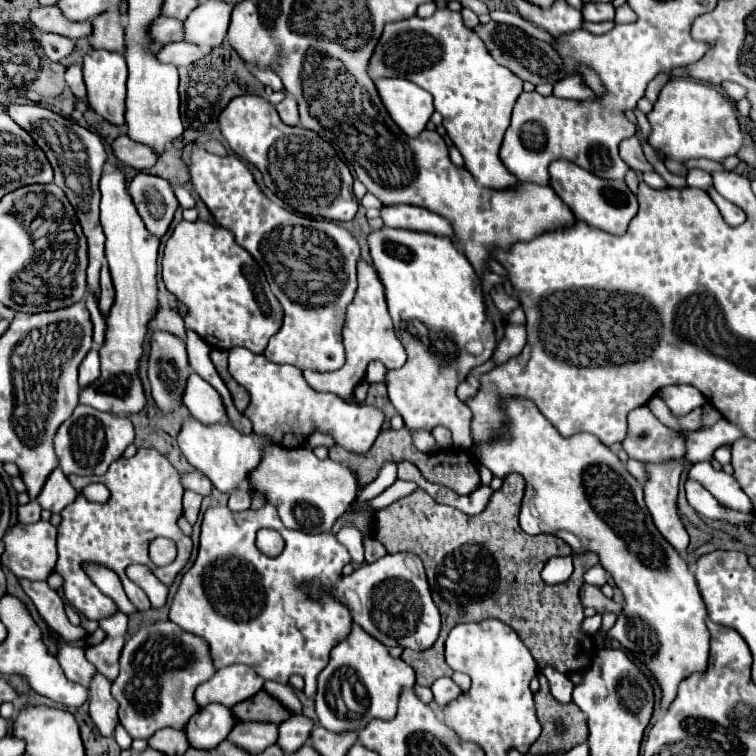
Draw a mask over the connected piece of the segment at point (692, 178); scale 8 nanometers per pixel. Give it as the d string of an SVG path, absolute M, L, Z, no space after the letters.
M690 169L686 179L688 179L688 187L698 187L698 189L704 189L704 191L708 191L712 187L710 173L702 171L702 169Z

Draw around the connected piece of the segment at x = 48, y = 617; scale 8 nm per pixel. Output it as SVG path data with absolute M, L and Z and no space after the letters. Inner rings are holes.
M18 579L18 581L20 581L20 587L24 589L24 593L36 605L38 613L42 615L42 619L56 633L60 633L60 637L64 641L78 641L80 637L86 635L86 631L82 627L74 627L66 619L64 601L58 597L58 593L54 589L50 589L46 583L40 583L40 581L28 581L28 579Z

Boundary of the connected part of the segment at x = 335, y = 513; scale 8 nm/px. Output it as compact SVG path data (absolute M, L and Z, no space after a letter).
M264 447L260 465L248 475L248 485L252 495L264 495L266 501L278 509L278 515L288 529L300 529L302 533L310 535L330 531L332 523L352 505L358 495L356 477L348 467L332 459L322 461L306 447Z

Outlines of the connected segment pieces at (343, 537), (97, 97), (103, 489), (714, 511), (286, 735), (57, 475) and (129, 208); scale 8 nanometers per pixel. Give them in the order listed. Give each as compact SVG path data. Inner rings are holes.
M352 527L340 529L340 533L336 535L336 539L340 539L340 543L348 549L348 553L350 553L350 557L352 557L352 563L358 563L358 565L364 563L362 533L360 533L358 529L352 529Z
M94 51L84 57L84 83L88 105L112 125L124 125L126 61L120 53Z
M92 483L82 491L83 495L91 502L104 503L110 497L107 487L101 483Z
M688 479L686 481L686 495L688 495L688 503L704 517L710 517L710 519L720 519L720 521L726 521L726 523L732 523L732 525L750 525L754 521L752 515L746 515L746 513L740 513L740 511L734 511L730 507L724 507L720 505L698 481L694 479Z
M296 715L296 719L288 719L288 721L284 721L284 723L280 723L280 727L278 727L278 741L276 741L276 745L286 753L286 755L290 755L290 753L294 753L294 751L298 751L304 743L306 743L306 739L308 739L308 735L310 735L310 731L312 731L312 721L308 719L308 717L304 717L304 715Z
M56 467L48 481L44 483L40 495L38 495L38 503L42 509L52 511L52 513L60 513L66 505L70 505L74 499L78 497L77 491L70 485L68 477L60 471L60 467Z
M114 169L102 173L100 179L102 203L100 203L100 221L106 235L106 259L110 265L110 275L116 289L114 305L106 317L106 343L102 351L102 373L100 377L82 387L80 403L90 405L98 411L108 411L116 415L138 413L144 403L144 389L136 373L138 361L142 355L142 341L146 337L146 325L156 313L158 307L158 289L156 289L156 257L160 239L150 235L144 227L136 207L126 191L124 171Z

